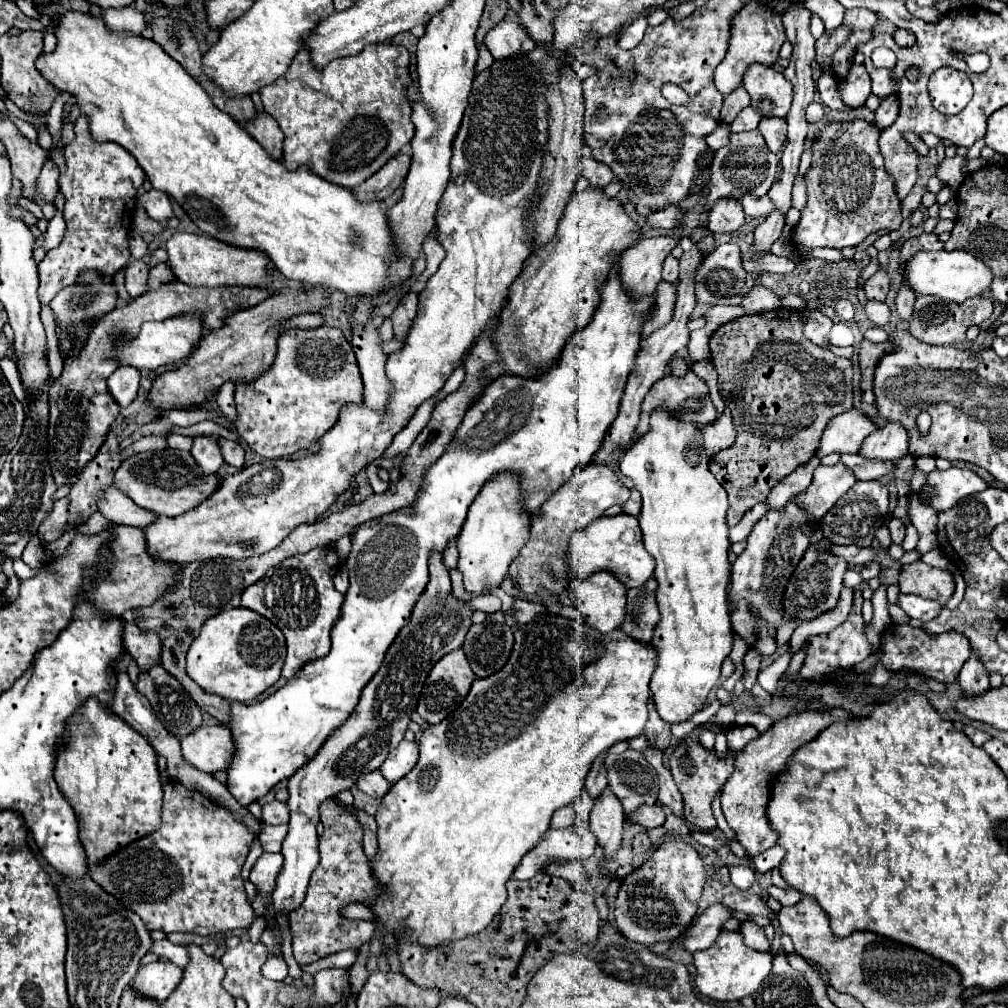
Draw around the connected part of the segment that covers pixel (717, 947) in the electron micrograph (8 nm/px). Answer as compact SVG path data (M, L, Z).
M722 931L716 937L716 943L708 947L708 951L696 951L694 965L696 965L694 983L702 995L714 1001L740 1001L742 997L758 991L760 983L770 973L772 955L746 947L736 931Z

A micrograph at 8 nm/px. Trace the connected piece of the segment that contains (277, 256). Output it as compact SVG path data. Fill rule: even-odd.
M64 11L64 13L56 13L52 15L56 19L56 29L54 35L58 39L56 49L52 53L42 53L36 61L36 69L44 69L44 79L48 83L52 83L56 87L56 91L68 91L70 95L76 97L78 101L78 109L82 115L88 117L88 129L92 133L92 139L98 143L104 141L112 141L122 145L124 149L128 149L136 161L140 163L140 167L146 171L146 177L150 179L152 187L158 191L168 193L170 197L174 197L178 201L178 205L188 213L188 217L210 237L220 239L224 243L236 245L236 247L246 247L246 249L260 249L264 253L268 253L268 257L272 259L274 267L288 279L296 279L302 283L308 283L312 287L324 287L324 289L336 289L342 291L346 295L358 297L364 293L378 293L384 291L384 279L388 273L388 265L390 265L390 257L392 257L392 231L388 227L388 219L386 219L386 211L378 201L370 201L370 203L360 203L354 193L350 189L338 187L334 183L324 181L322 177L314 175L308 167L300 167L298 171L288 171L280 161L268 157L268 153L256 143L256 139L252 139L228 113L220 111L210 97L206 95L204 89L200 89L200 85L180 67L180 63L176 63L170 55L164 53L162 47L158 47L158 43L154 43L152 39L146 39L142 35L134 35L134 33L116 33L116 31L108 31L104 25L102 17L94 17L92 13L78 13L78 11Z

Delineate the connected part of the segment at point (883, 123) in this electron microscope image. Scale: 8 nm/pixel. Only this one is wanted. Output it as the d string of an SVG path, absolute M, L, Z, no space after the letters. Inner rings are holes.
M890 95L890 97L886 97L882 103L880 103L880 107L876 109L876 125L878 127L890 127L894 121L896 121L896 117L898 117L898 109L900 109L900 101L898 101L898 97L896 95Z

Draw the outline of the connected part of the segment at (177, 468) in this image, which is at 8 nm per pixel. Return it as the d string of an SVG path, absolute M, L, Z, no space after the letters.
M166 447L162 451L138 453L138 455L128 457L116 471L114 485L142 509L148 509L156 515L178 517L178 515L198 507L204 499L208 499L220 487L220 477L204 475L202 469L198 467L198 463L192 459L190 451L178 451L178 449Z

